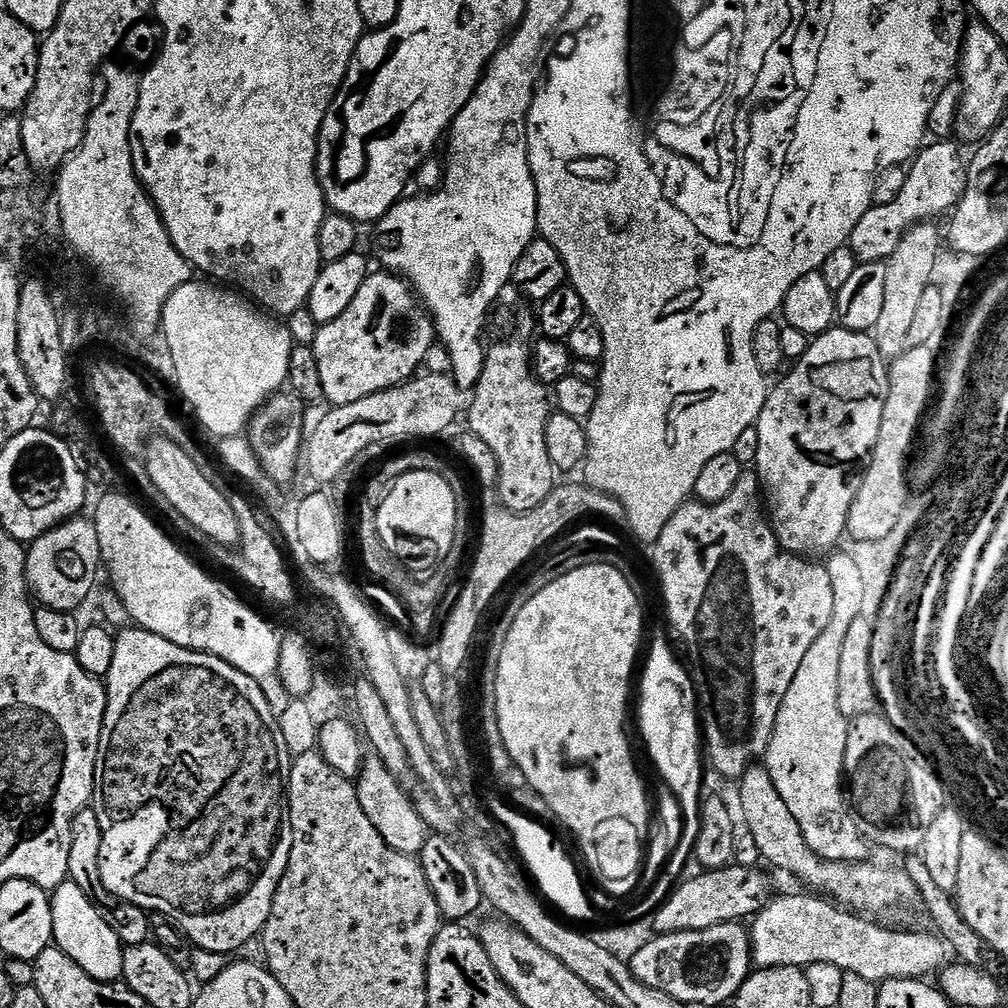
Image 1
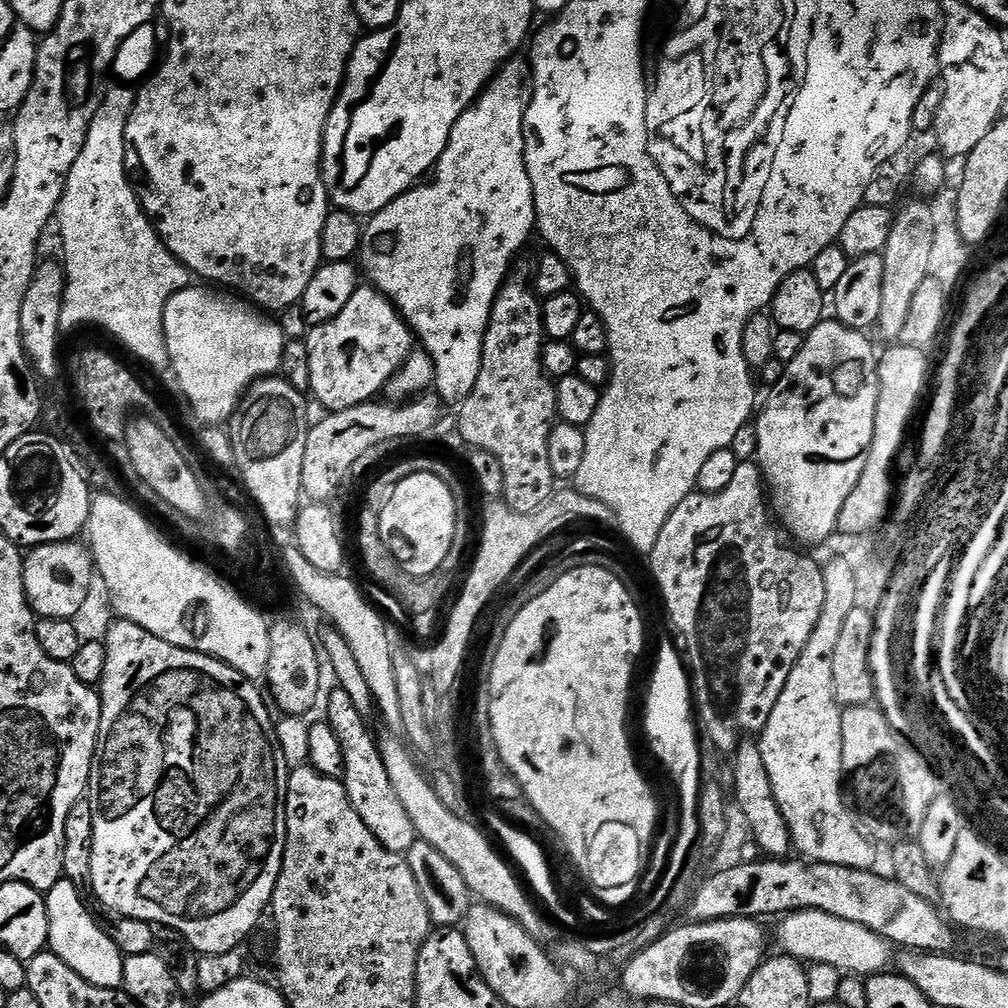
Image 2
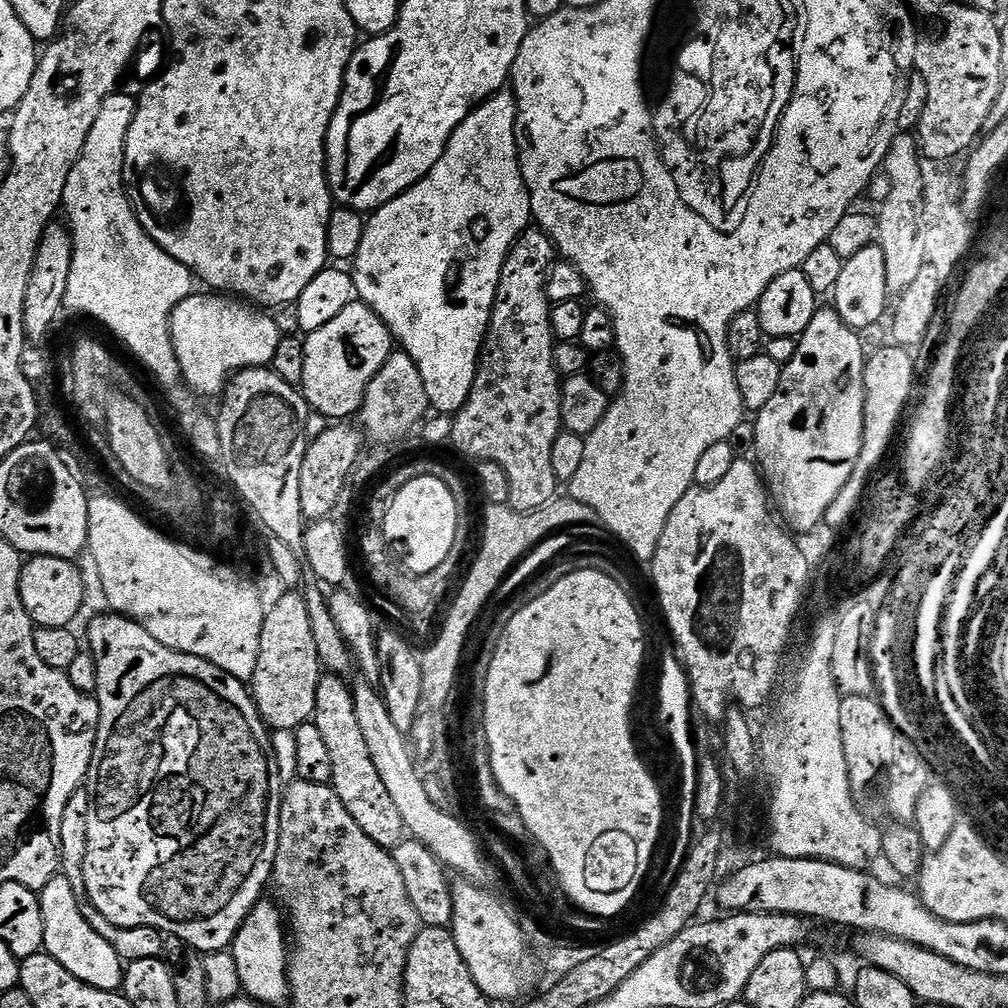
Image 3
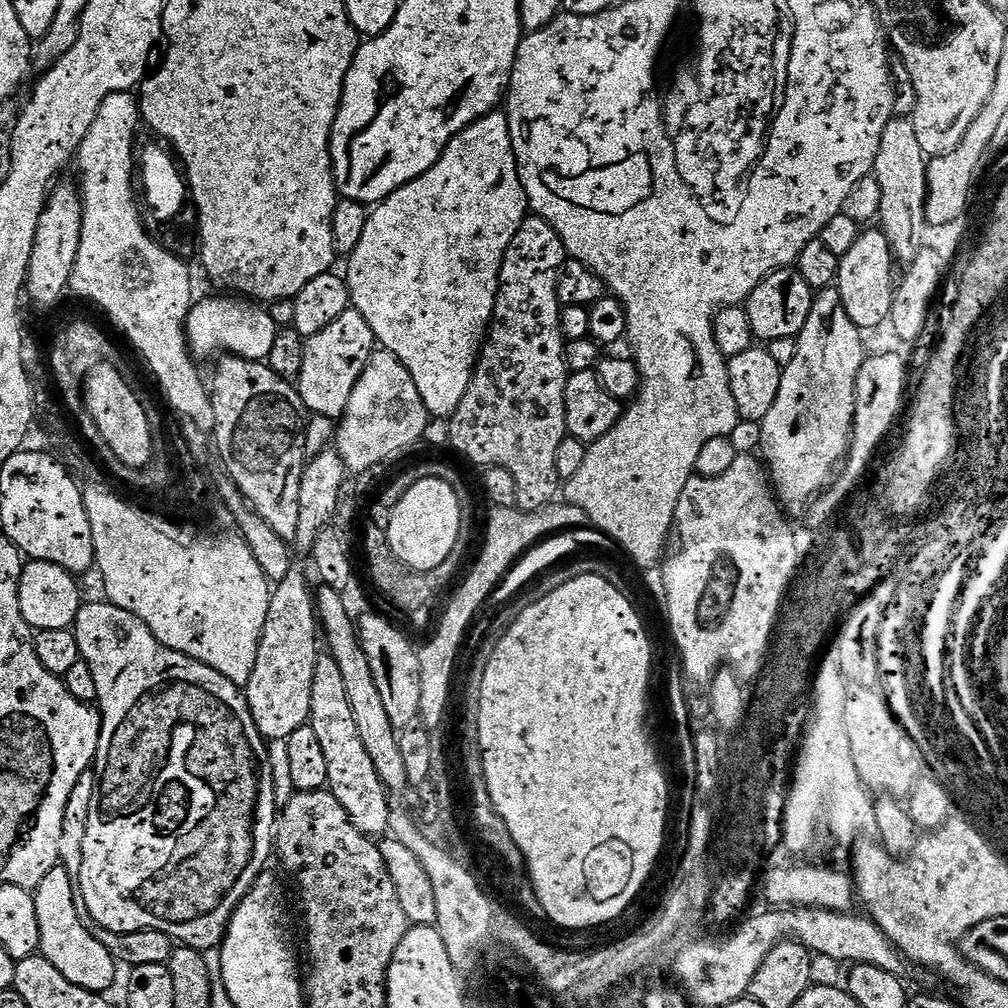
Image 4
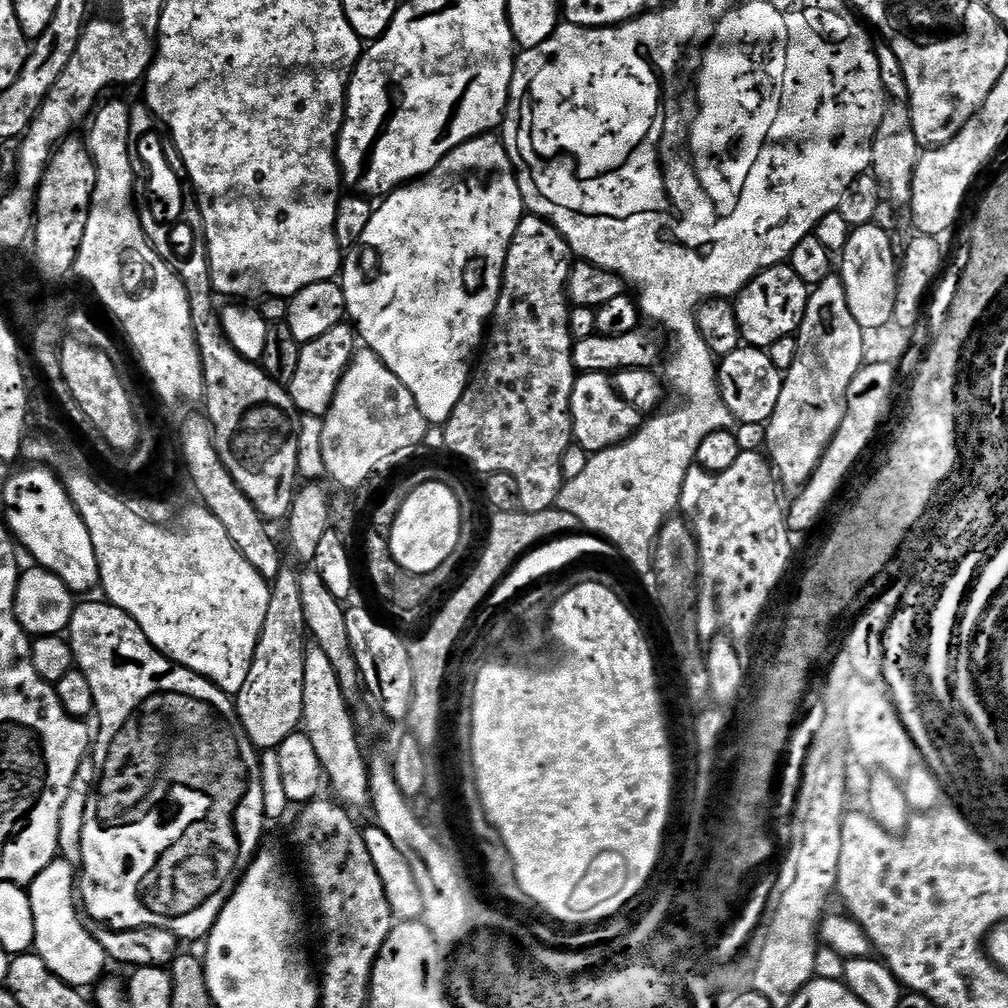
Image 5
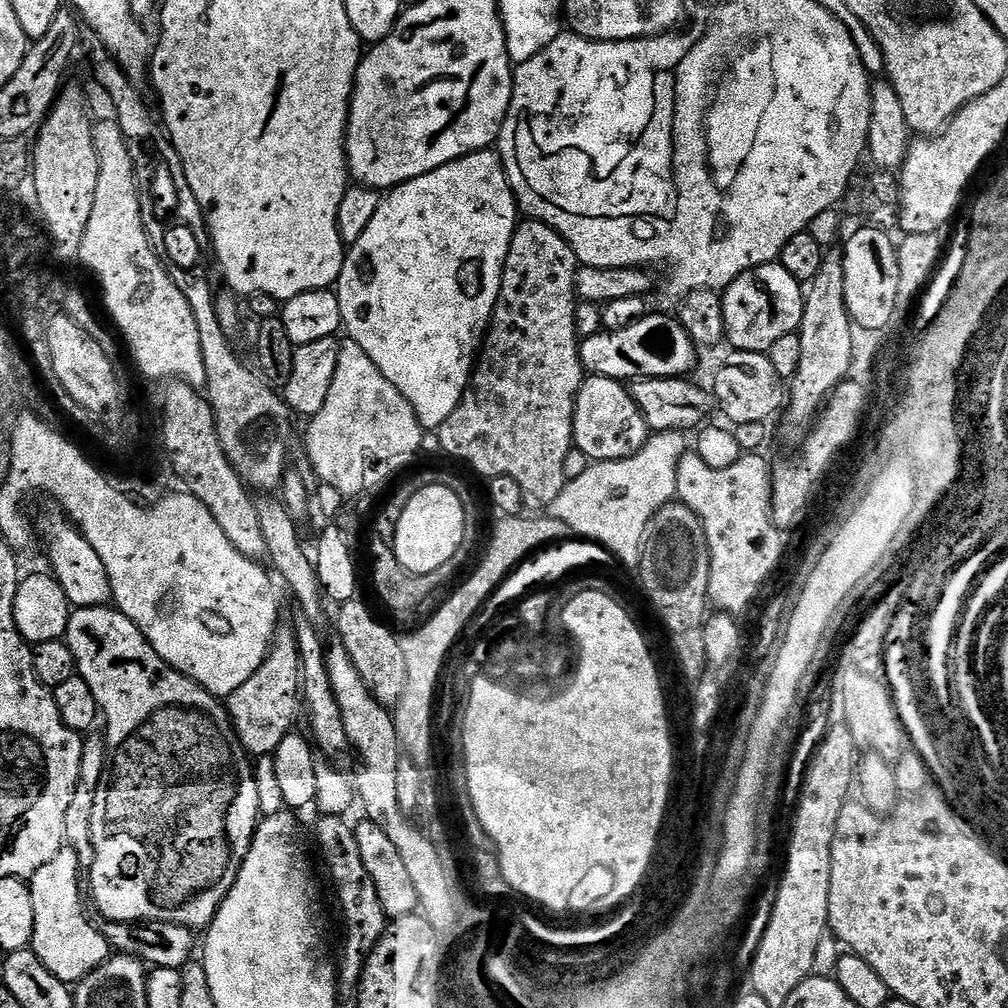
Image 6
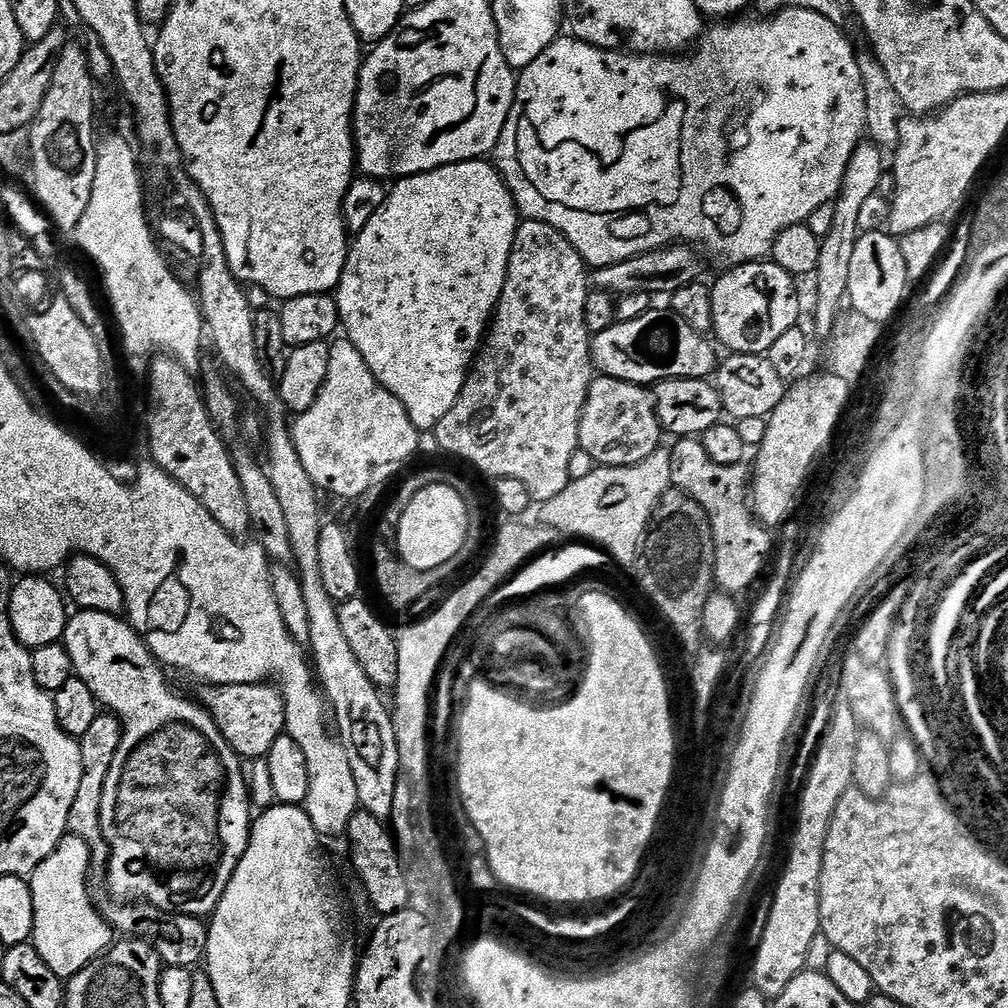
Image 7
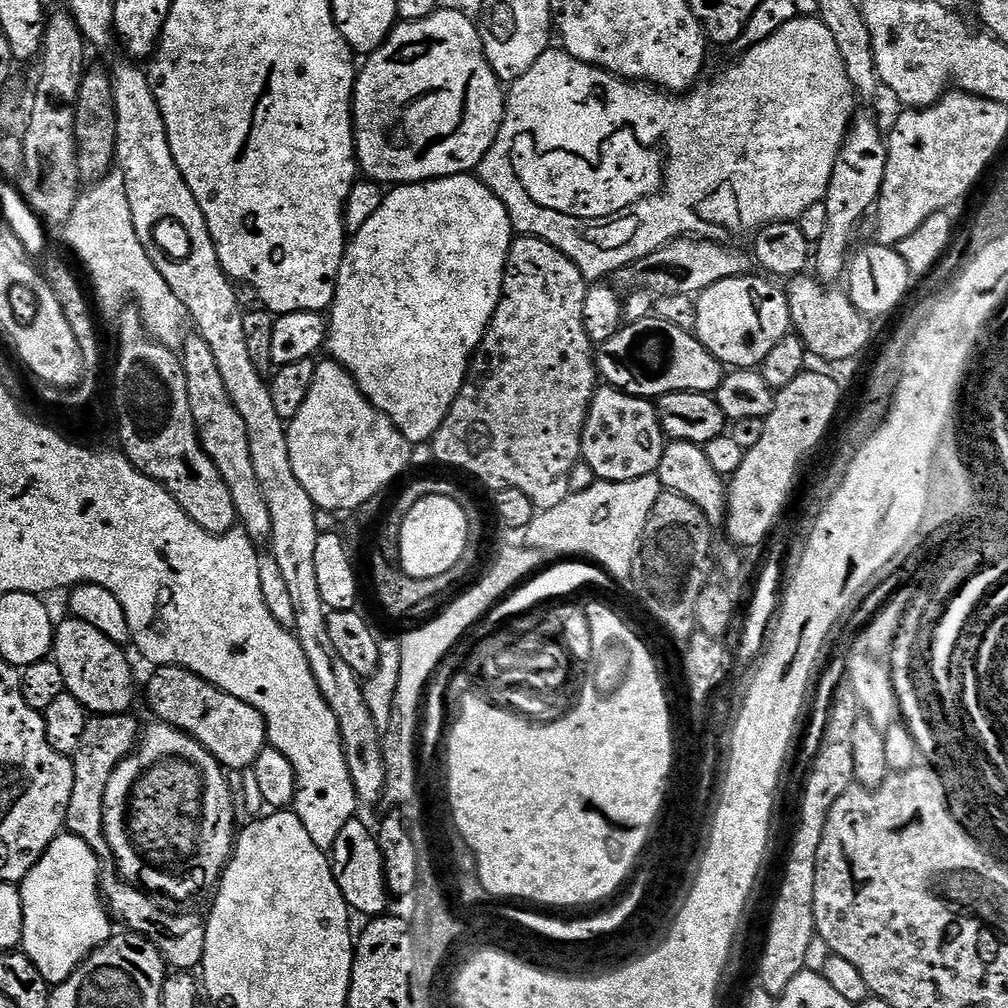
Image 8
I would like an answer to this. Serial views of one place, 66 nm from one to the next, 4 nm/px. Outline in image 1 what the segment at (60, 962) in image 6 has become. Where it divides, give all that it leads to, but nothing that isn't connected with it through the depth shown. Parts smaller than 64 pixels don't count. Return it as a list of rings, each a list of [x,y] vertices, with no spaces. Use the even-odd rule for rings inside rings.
[[[65,880],[58,885],[50,896],[52,913],[54,914],[54,934],[52,935],[55,947],[61,948],[67,956],[74,958],[90,978],[101,980],[107,984],[119,981],[124,974],[125,945],[120,943],[118,934],[102,918],[102,914],[82,894],[82,886],[73,880]]]

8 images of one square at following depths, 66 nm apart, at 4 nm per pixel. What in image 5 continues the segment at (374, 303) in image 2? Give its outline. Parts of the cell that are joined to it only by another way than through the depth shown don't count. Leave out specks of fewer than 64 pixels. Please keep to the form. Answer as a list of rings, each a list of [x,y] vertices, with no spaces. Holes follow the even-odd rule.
[[[348,322],[334,326],[334,330],[322,334],[322,338],[314,338],[314,342],[301,347],[298,370],[286,386],[294,398],[294,406],[301,414],[321,417],[326,415],[356,351],[358,351],[358,337],[355,328]]]

